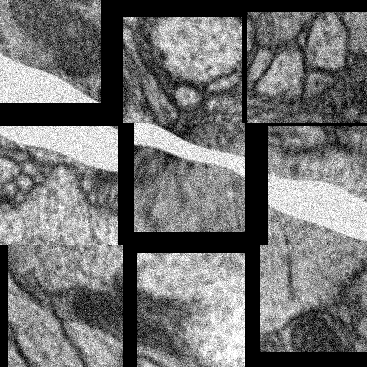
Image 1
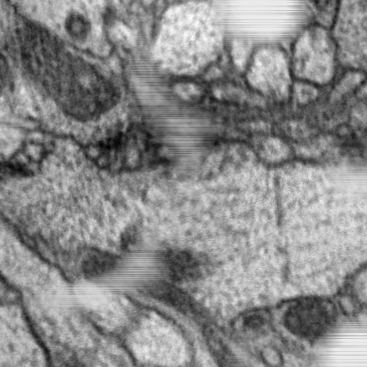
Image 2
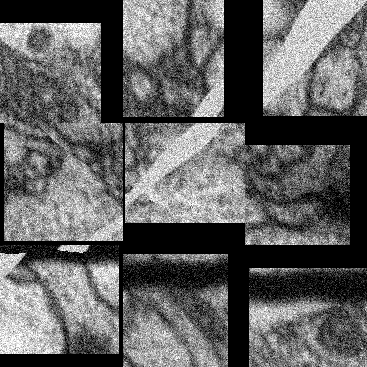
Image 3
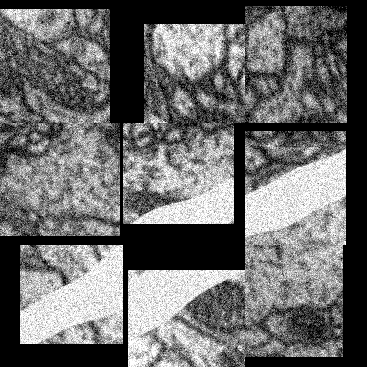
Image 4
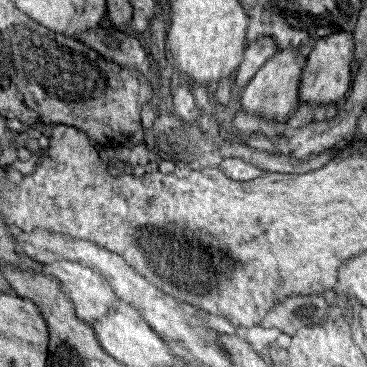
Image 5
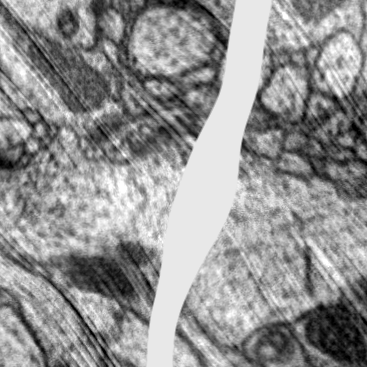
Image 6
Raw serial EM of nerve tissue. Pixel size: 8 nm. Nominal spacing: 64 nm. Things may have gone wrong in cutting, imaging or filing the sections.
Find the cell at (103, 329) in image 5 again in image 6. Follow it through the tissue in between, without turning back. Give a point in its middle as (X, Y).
(136, 342)

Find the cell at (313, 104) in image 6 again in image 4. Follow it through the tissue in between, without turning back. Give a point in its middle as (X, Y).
(264, 86)

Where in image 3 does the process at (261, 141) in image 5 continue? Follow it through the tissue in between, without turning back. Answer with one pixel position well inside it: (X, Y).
(269, 189)

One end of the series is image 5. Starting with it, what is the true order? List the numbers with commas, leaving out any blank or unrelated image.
5, 4, 3, 2, 1, 6

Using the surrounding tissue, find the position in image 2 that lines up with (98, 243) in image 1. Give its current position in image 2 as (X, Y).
(112, 201)

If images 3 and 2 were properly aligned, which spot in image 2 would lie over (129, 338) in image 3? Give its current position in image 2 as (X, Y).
(130, 333)

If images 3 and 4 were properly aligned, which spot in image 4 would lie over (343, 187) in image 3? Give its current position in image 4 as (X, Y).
(314, 116)

